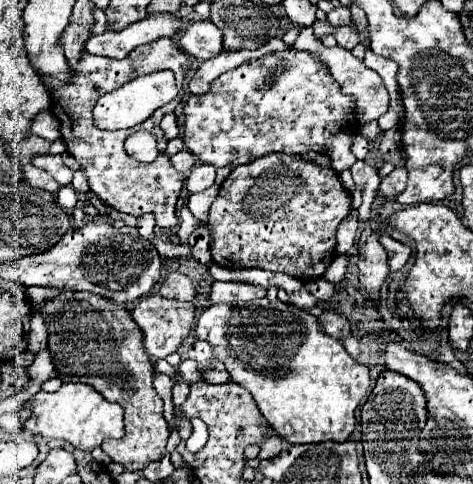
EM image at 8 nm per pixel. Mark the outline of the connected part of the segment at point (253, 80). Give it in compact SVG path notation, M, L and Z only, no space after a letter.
M291 50L289 54L267 54L267 56L259 58L259 60L249 60L245 64L241 64L241 66L237 66L237 68L221 74L219 78L215 78L211 82L209 92L199 94L199 96L195 96L195 94L189 96L189 100L187 100L185 108L183 108L183 116L185 116L185 124L183 124L183 142L185 142L185 148L189 152L193 152L201 162L209 162L209 164L213 164L217 168L221 168L221 166L235 168L239 164L247 164L247 162L251 162L251 160L255 160L259 156L265 156L269 152L285 152L285 154L299 154L299 156L303 156L303 154L307 154L307 152L313 150L313 152L319 152L319 154L327 154L331 158L333 170L337 170L337 172L341 172L345 168L351 168L353 162L357 160L355 154L351 152L351 142L353 142L353 134L357 130L357 124L349 124L349 120L353 118L353 98L343 96L337 90L337 82L333 82L333 76L329 74L329 70L325 70L323 62L319 62L317 56L313 56L309 52Z

